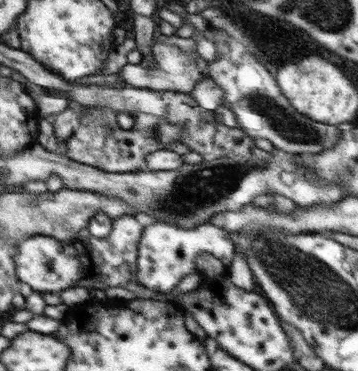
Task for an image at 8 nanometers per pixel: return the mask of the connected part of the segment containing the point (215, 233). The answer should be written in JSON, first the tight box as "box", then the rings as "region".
{"box":[137,221,235,293],"region":[[[156,221],[146,226],[141,236],[137,280],[158,293],[172,292],[186,276],[196,272],[197,258],[201,254],[212,254],[228,268],[235,249],[230,232],[209,222],[190,228]]]}

